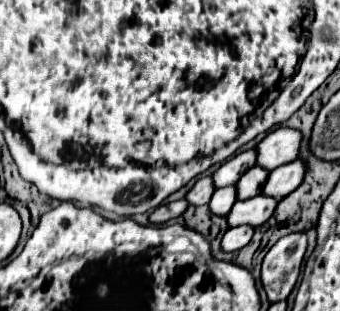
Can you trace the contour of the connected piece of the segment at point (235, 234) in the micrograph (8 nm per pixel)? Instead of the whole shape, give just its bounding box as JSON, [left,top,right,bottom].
[222,225,254,251]

